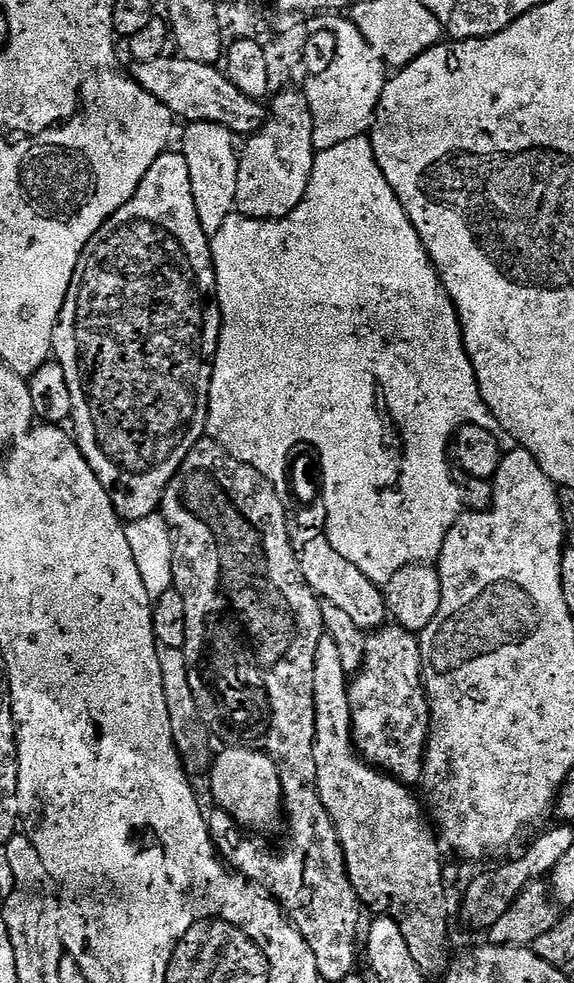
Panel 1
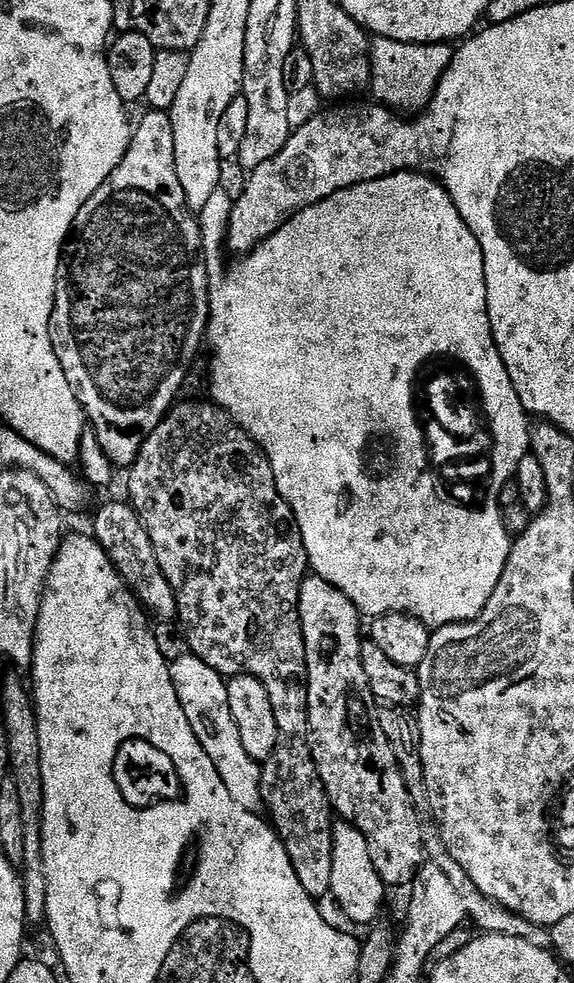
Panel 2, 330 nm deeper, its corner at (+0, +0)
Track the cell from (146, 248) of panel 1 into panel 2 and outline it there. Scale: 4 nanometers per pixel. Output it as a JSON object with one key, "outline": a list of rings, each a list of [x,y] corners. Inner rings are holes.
{"outline":[[[167,111],[148,112],[139,121],[135,121],[132,129],[132,141],[122,158],[122,162],[110,174],[100,189],[82,206],[76,219],[76,226],[64,249],[60,266],[60,277],[56,279],[56,305],[52,311],[52,345],[54,354],[58,354],[58,362],[62,362],[62,370],[66,374],[66,382],[70,382],[70,390],[84,407],[84,415],[91,431],[106,450],[112,464],[120,470],[131,468],[146,438],[154,434],[154,430],[164,421],[177,403],[180,391],[188,380],[188,371],[200,352],[200,344],[205,343],[208,330],[208,267],[204,261],[204,243],[200,237],[200,221],[188,208],[186,194],[182,190],[182,182],[178,182],[176,163],[174,162],[174,126],[172,117]]]}

